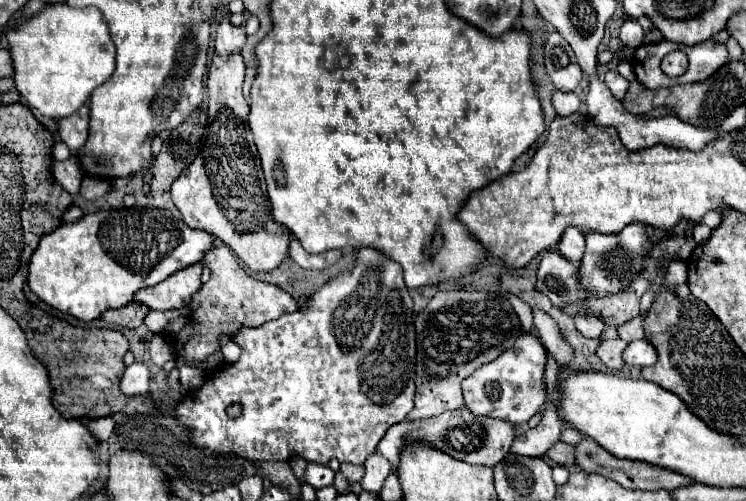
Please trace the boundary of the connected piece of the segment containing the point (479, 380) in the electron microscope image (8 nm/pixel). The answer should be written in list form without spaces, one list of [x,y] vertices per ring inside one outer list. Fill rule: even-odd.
[[[521,334],[511,350],[505,350],[497,360],[483,364],[473,376],[463,380],[465,406],[475,416],[499,418],[513,426],[529,422],[529,418],[537,414],[547,400],[547,388],[543,382],[545,362],[547,352],[543,344],[533,334]]]

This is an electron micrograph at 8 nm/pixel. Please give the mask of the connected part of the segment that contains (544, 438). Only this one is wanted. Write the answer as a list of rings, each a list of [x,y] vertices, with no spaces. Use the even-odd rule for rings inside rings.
[[[547,402],[541,424],[537,428],[531,428],[531,430],[525,430],[523,434],[519,434],[511,444],[511,454],[531,456],[531,458],[543,456],[559,440],[559,434],[563,428],[565,428],[565,424],[557,416],[555,402],[553,404]]]

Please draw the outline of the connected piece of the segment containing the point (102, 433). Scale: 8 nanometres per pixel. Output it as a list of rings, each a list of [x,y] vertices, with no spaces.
[[[111,416],[95,418],[95,420],[89,422],[89,432],[91,432],[97,440],[101,440],[101,442],[105,442],[105,440],[111,436],[113,428],[115,428],[115,420],[113,420]]]

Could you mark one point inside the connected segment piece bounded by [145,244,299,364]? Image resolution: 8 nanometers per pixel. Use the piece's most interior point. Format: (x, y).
(231, 298)

